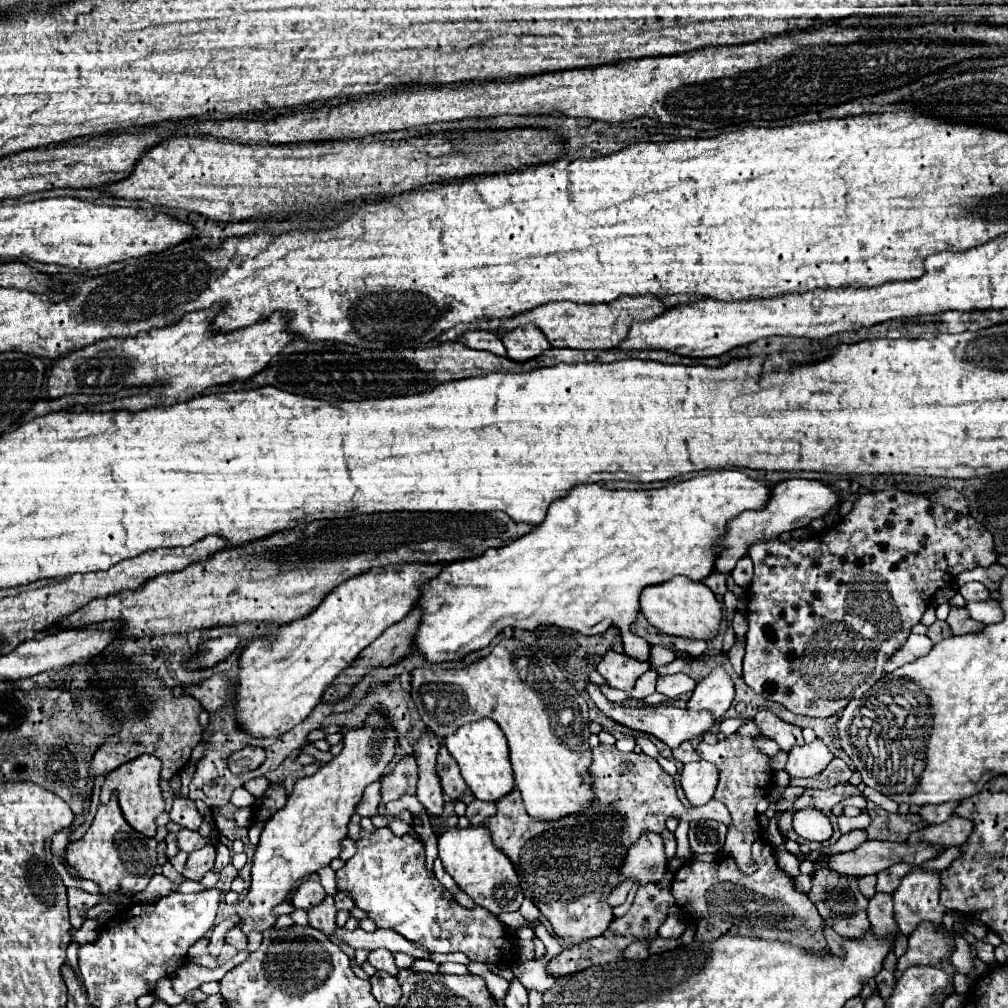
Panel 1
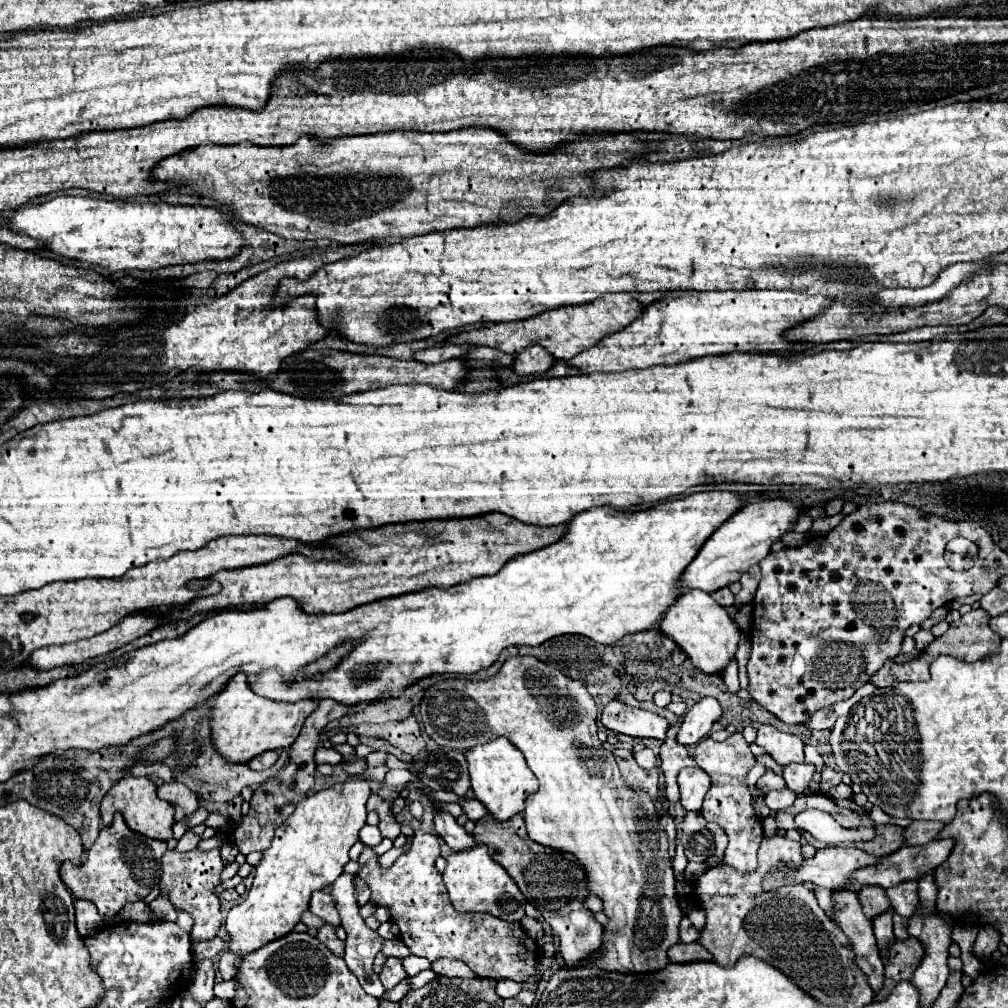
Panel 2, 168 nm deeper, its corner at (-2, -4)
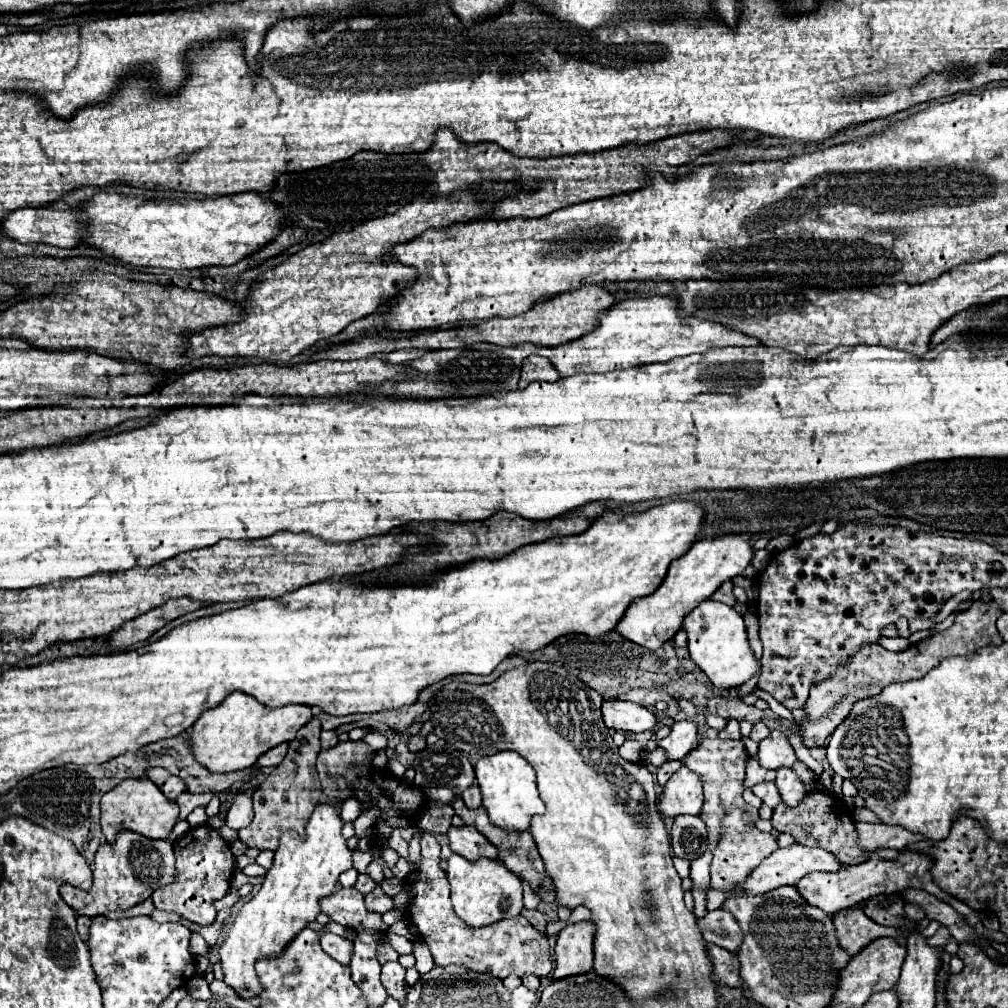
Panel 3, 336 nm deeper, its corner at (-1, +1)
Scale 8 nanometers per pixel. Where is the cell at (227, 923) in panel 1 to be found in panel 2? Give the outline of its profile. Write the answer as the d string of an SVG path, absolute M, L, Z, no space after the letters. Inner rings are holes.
M209 959L207 961L197 961L195 967L193 967L191 981L189 981L189 993L197 1003L205 1005L215 997L215 993L213 993L215 981L213 979L215 979L213 963Z

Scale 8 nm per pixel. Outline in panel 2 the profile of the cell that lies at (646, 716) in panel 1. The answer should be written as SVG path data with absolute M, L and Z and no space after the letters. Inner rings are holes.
M611 701L605 705L601 713L601 723L605 729L631 735L631 737L653 737L653 739L665 739L665 733L669 729L669 723L665 717L629 707L621 701Z

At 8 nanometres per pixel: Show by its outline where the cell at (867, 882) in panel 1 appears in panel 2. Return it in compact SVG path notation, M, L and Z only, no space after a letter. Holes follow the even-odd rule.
M863 887L859 891L859 899L861 899L867 919L875 919L877 915L891 911L891 901L885 895L885 889L881 889L881 887Z

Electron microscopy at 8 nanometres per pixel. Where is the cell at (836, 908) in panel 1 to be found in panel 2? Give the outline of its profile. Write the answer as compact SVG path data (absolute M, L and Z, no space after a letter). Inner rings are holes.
M835 891L833 899L835 899L835 923L853 941L857 965L867 975L873 991L879 991L883 985L883 961L873 935L873 925L869 919L865 919L859 897L857 893L851 891Z

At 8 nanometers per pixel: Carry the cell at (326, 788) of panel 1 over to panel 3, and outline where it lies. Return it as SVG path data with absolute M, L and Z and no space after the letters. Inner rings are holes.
M318 802L304 826L304 838L294 830L282 830L272 868L266 872L262 888L240 908L234 920L226 924L224 942L220 946L224 982L242 998L254 998L260 994L260 982L254 972L256 958L280 954L280 950L284 950L284 946L318 916L318 900L334 892L338 876L352 868L352 856L346 838L342 836L342 826L340 804Z

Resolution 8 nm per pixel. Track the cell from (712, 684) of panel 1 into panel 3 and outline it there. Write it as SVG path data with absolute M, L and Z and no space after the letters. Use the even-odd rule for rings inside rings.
M678 720L672 726L670 736L658 740L658 746L666 750L668 760L680 760L698 746L698 724L692 720Z

